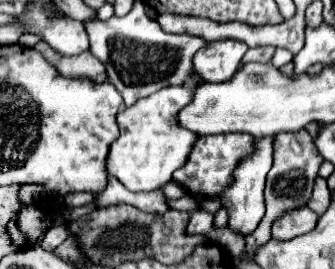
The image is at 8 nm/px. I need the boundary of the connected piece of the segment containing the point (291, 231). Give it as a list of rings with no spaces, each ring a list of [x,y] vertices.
[[[308,206],[300,208],[300,212],[290,212],[288,216],[280,216],[280,220],[272,224],[272,238],[292,240],[296,236],[302,236],[316,226],[316,220],[318,216]]]

